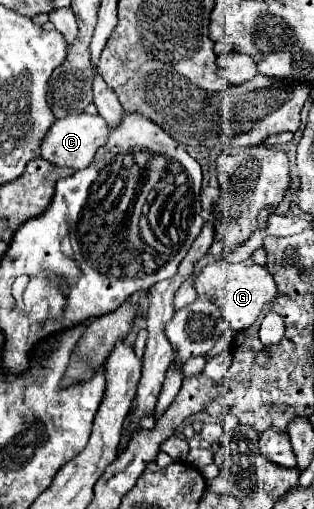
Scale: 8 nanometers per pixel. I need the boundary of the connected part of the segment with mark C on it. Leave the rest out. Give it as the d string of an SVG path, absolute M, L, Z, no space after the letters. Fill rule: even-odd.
M87 112L69 114L61 120L55 120L55 124L45 134L45 138L41 142L41 158L49 160L57 166L67 166L67 168L73 168L73 170L81 170L87 164L91 164L97 148L103 146L103 142L107 140L107 134L109 134L109 126L99 114L95 114L95 116L91 116Z

